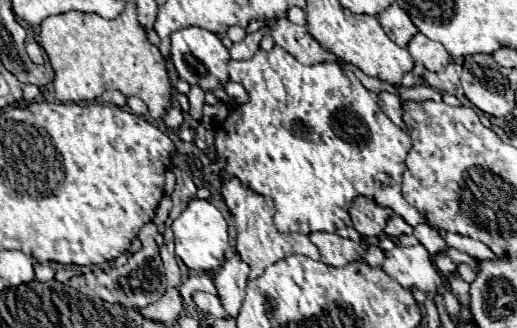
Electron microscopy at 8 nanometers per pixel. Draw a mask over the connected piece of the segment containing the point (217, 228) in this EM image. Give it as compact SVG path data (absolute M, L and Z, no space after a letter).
M193 198L187 208L173 220L171 230L175 234L175 252L187 264L187 268L195 272L209 272L217 270L223 264L225 252L229 248L227 222L211 202Z

